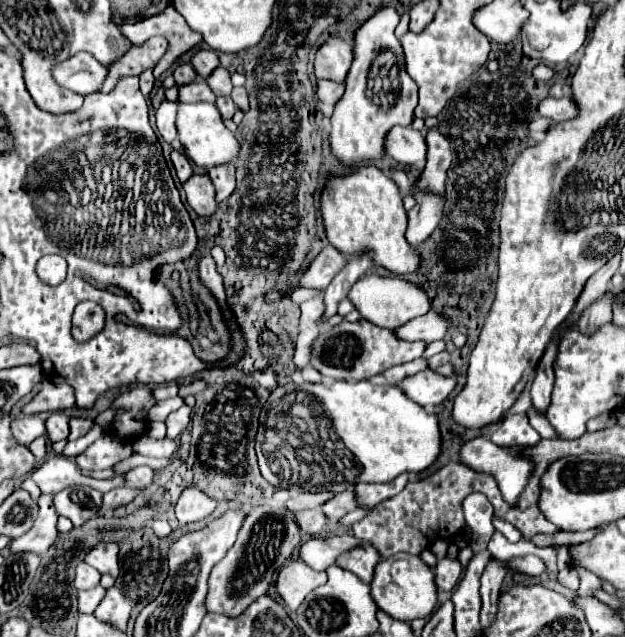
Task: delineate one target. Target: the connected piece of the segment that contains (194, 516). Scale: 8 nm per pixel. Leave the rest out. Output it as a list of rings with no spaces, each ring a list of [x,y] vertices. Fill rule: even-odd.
[[[188,485],[176,503],[176,517],[180,525],[194,523],[208,517],[216,509],[216,505],[218,501],[208,497],[198,485]]]

